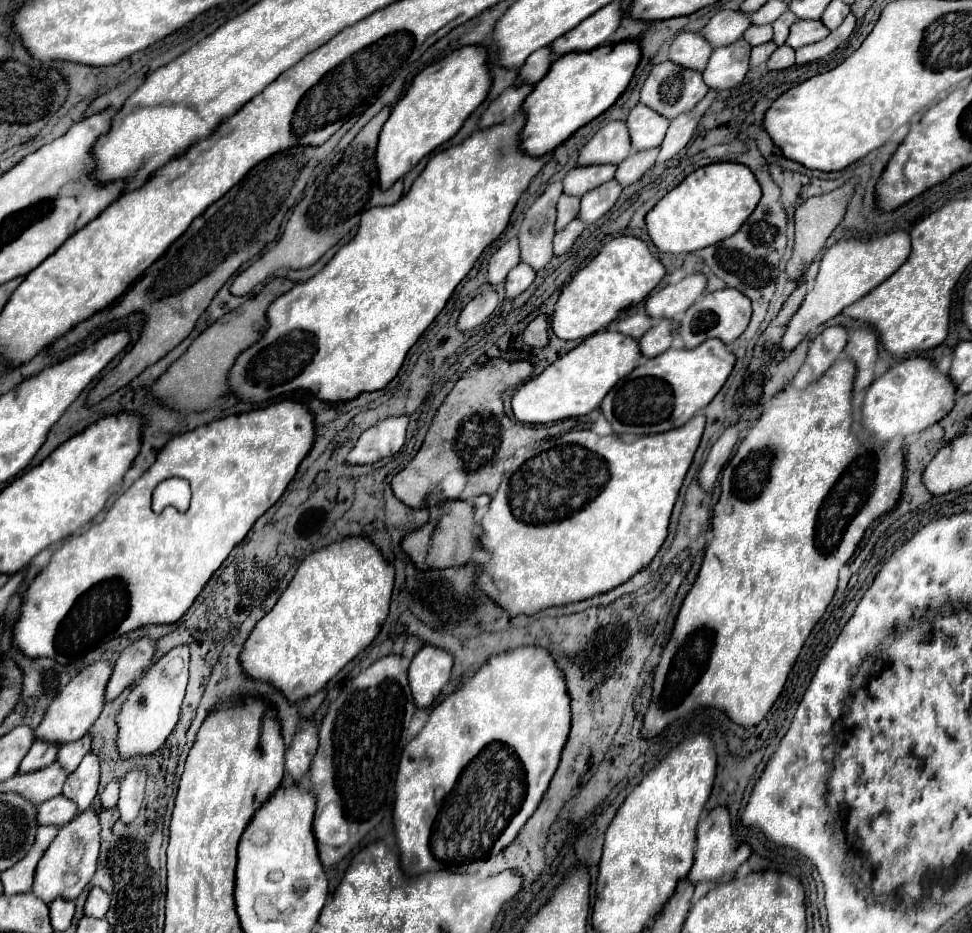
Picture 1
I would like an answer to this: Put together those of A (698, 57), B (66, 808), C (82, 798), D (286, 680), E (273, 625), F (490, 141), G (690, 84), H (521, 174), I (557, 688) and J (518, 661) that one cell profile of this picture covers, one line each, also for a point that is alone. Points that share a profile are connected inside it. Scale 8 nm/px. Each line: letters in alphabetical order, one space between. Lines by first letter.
A
B
C
D E
F H
G
I J

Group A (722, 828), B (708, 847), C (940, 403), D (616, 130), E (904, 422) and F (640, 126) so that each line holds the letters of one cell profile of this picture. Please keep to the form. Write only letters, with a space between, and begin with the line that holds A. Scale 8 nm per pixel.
A B
C E
D
F

